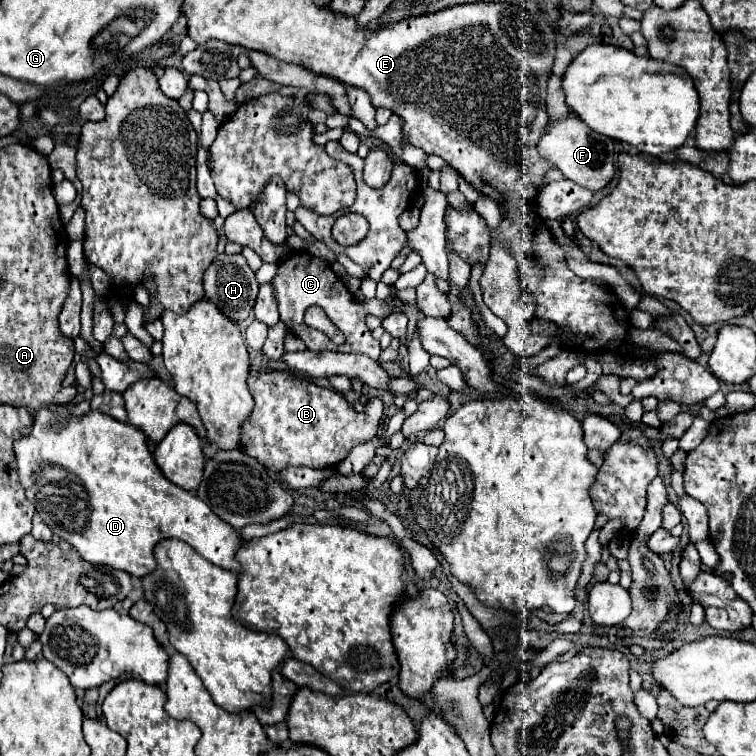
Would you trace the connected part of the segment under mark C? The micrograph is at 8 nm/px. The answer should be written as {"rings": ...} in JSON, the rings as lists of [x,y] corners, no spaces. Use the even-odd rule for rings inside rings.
{"rings":[[[292,251],[288,259],[278,263],[276,277],[272,279],[274,295],[276,295],[276,305],[280,311],[280,319],[286,323],[288,331],[298,335],[310,351],[342,351],[342,353],[364,353],[378,361],[382,349],[380,341],[372,337],[370,329],[366,327],[366,317],[374,315],[378,319],[384,319],[392,313],[390,305],[380,301],[380,299],[368,299],[368,301],[356,301],[356,297],[348,291],[348,287],[342,283],[340,277],[332,271],[332,267],[322,259],[306,251]],[[312,305],[318,305],[326,311],[330,321],[344,333],[346,343],[344,345],[334,345],[322,331],[316,331],[304,323],[304,311]]]}

